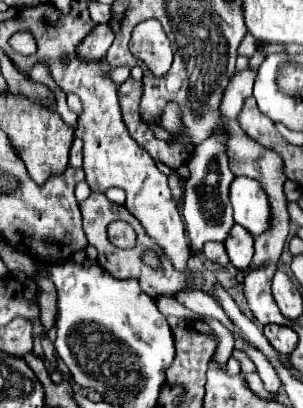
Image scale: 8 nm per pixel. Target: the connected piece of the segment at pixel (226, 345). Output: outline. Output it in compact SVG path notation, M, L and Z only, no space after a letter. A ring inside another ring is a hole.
M200 316L218 336L218 348L214 354L216 362L222 362L222 366L228 362L234 350L234 339L228 329L217 319L209 316Z

